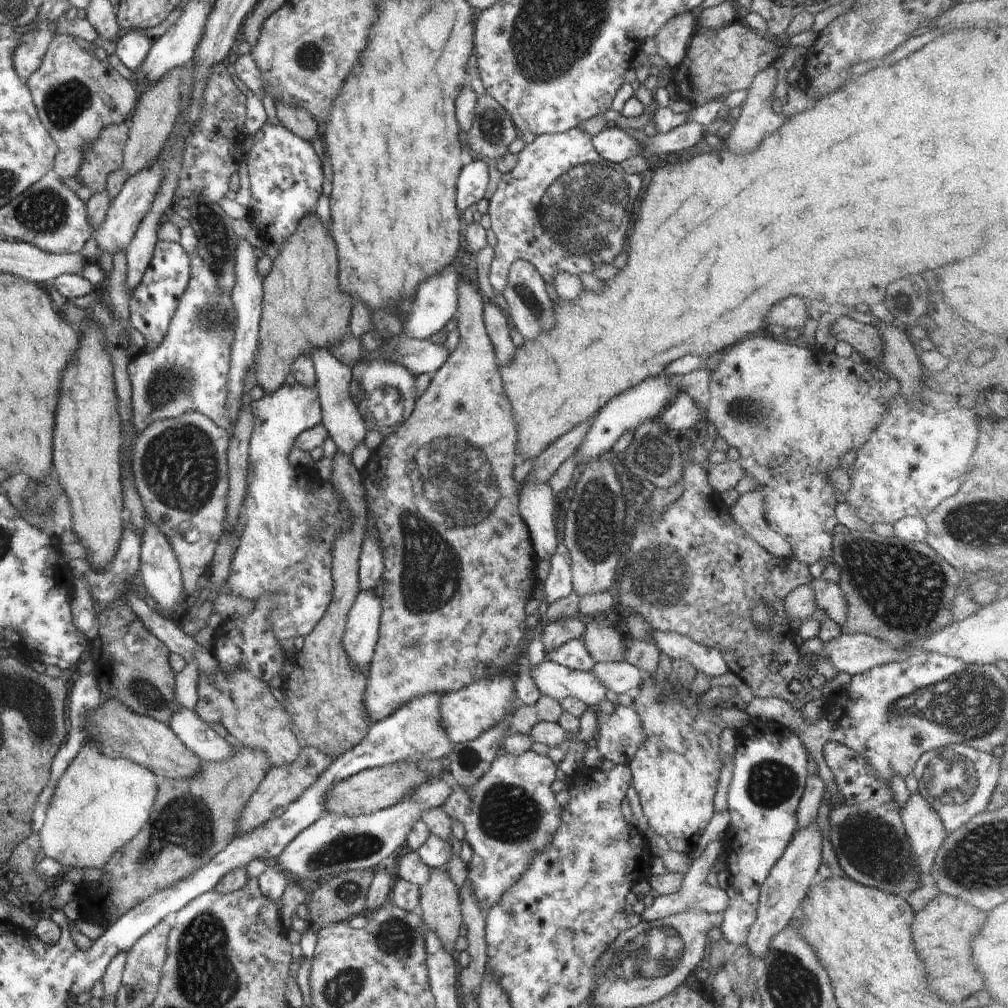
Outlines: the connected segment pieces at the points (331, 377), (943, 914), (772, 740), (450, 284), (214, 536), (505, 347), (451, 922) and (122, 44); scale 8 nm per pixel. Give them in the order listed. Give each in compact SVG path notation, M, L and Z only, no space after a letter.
M314 348L308 356L315 368L316 388L318 388L320 406L322 408L322 426L327 430L328 436L336 444L337 450L344 454L352 454L362 442L368 429L364 416L359 412L357 402L349 395L350 382L356 378L355 369L342 364L338 358L332 356L329 348Z
M940 894L930 900L922 910L915 912L911 931L914 950L924 962L928 974L928 986L934 994L944 996L946 1002L962 1002L964 998L982 990L984 980L978 972L978 966L972 960L972 938L984 926L986 914L978 908L966 904L959 898Z
M751 720L746 728L737 730L734 740L734 768L728 785L726 810L730 825L722 839L730 881L725 890L728 904L722 912L720 927L727 942L742 946L746 943L748 928L756 920L760 886L798 830L796 810L806 786L809 750L796 734L777 723L768 726Z
M450 264L440 274L430 276L428 280L424 280L422 284L418 285L410 310L408 310L406 318L404 318L404 333L402 335L410 336L410 338L414 339L428 339L439 330L442 330L455 317L458 298L458 287L456 285L458 278L456 278L456 275L453 264Z
M199 412L152 422L132 448L134 486L147 518L168 538L190 601L200 594L199 578L211 565L226 522L227 454L231 434Z
M486 299L482 316L495 350L497 364L502 364L502 366L511 364L514 354L516 354L516 347L510 338L511 327L504 312L496 302Z
M432 868L428 882L419 889L418 913L450 954L463 923L458 888L447 870Z
M132 30L120 37L115 44L115 54L122 64L132 72L138 72L152 46L153 39L142 34L141 30Z

